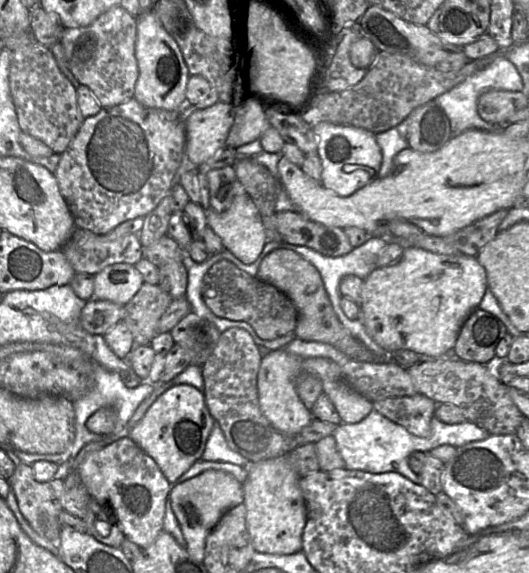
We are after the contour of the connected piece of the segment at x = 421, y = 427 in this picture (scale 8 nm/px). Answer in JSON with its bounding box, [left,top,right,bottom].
[372,393,437,438]

